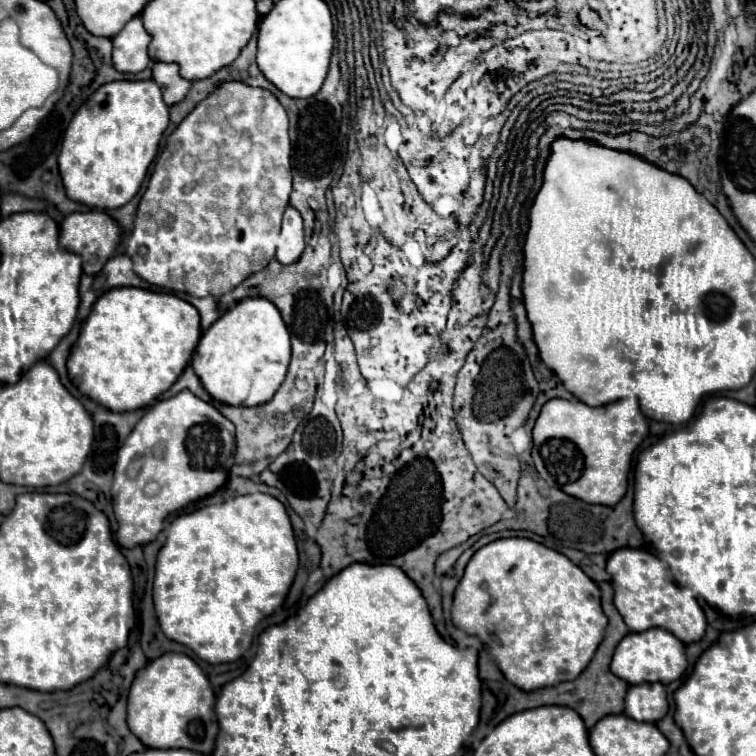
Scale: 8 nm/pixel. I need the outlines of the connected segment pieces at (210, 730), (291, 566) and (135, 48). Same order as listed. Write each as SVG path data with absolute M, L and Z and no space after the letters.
M166 652L150 660L142 670L136 672L136 678L128 692L128 726L134 732L134 736L138 736L140 742L148 748L186 748L192 752L210 754L218 736L214 702L214 690L202 668L186 654Z
M236 496L222 504L206 506L172 520L166 544L156 558L154 608L162 632L198 654L198 658L220 664L238 660L252 644L260 620L270 616L286 598L296 576L298 552L294 530L286 508L274 496Z
M134 16L114 38L114 52L112 62L114 68L120 72L142 72L150 64L148 44L152 36L146 32L140 16Z

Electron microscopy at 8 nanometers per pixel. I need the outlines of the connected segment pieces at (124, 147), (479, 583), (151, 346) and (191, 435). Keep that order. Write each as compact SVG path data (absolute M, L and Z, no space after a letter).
M116 80L100 86L88 98L88 102L80 106L80 110L74 114L64 134L58 164L68 198L98 210L118 208L126 204L140 190L148 166L158 154L158 144L166 126L168 126L168 106L164 104L162 90L154 80Z
M500 538L482 546L470 558L456 586L452 620L460 630L478 636L492 650L500 670L512 684L522 690L536 690L574 680L588 666L608 626L600 596L600 588L564 554L528 538Z
M112 288L102 294L68 358L68 374L76 388L112 412L148 406L184 372L202 336L198 310L164 292L144 288Z
M182 390L180 394L150 406L130 432L124 446L118 450L112 482L112 506L118 520L116 542L124 548L152 542L164 528L164 518L170 512L180 510L190 502L216 492L226 482L234 450L234 424L226 416L222 416L212 404L200 400L190 390Z

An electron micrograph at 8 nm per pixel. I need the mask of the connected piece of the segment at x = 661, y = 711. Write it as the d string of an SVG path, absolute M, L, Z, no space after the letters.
M636 684L628 688L624 714L636 722L658 722L668 712L664 684Z

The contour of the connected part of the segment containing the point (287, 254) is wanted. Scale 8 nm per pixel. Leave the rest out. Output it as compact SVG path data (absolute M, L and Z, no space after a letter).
M288 206L282 218L282 232L280 232L280 242L276 248L276 260L282 264L292 264L300 258L304 250L304 226L302 226L302 216L296 208Z

